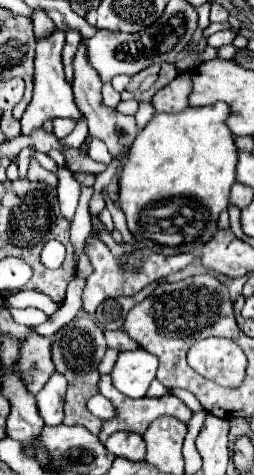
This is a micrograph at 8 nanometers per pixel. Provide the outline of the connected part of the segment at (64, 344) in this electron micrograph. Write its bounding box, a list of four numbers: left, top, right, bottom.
[53,318,107,432]

